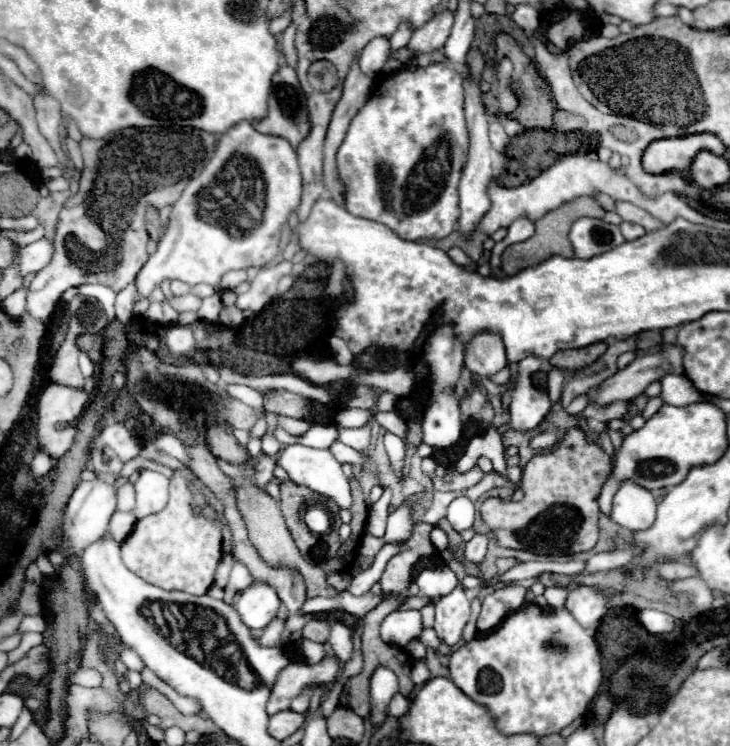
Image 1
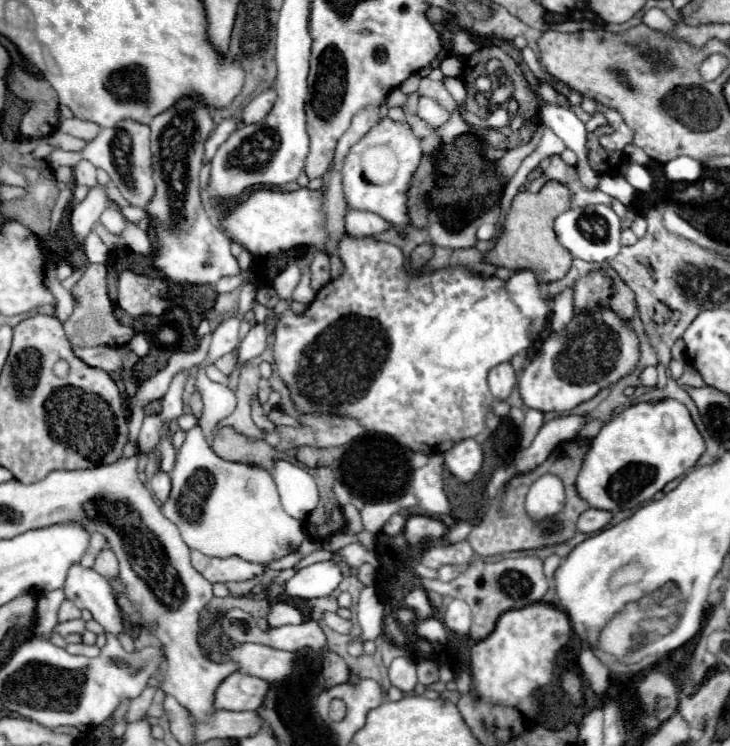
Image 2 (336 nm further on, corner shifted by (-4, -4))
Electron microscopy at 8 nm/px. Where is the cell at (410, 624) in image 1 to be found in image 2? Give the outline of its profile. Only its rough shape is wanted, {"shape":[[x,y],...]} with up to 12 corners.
{"shape":[[325,612],[323,620],[335,632],[349,632],[351,622],[333,612]]}

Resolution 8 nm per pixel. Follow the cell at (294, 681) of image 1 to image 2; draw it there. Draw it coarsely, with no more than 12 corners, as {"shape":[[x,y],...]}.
{"shape":[[233,672],[215,690],[215,710],[257,710],[265,680]]}

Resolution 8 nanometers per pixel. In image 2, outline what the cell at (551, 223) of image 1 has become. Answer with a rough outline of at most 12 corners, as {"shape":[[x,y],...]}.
{"shape":[[549,180],[517,192],[485,262],[561,280],[571,254],[553,220],[571,208]]}

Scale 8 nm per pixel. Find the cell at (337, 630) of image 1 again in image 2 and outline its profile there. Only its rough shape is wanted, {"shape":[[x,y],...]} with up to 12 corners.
{"shape":[[287,604],[269,606],[269,626],[301,624],[301,612]]}

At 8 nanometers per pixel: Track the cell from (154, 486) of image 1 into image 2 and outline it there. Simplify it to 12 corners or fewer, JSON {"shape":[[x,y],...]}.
{"shape":[[157,470],[149,486],[157,500],[165,502],[171,492],[171,478]]}

